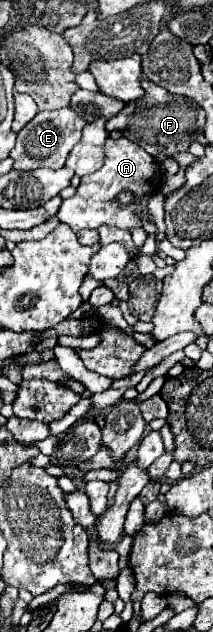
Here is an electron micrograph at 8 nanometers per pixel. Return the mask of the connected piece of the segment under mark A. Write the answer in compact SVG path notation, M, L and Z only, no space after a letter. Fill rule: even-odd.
M108 137L104 151L106 151L104 167L98 169L96 173L82 177L76 195L66 199L60 207L60 211L58 211L58 219L62 223L66 223L74 233L78 233L82 229L98 229L100 225L114 225L114 227L120 227L120 229L142 227L138 213L144 213L150 219L146 203L148 203L150 195L154 193L154 187L156 187L154 181L158 183L158 167L154 163L152 155L142 151L142 147L128 141L126 137L120 137L116 141ZM122 191L134 193L138 203L120 209L116 195L122 193Z

